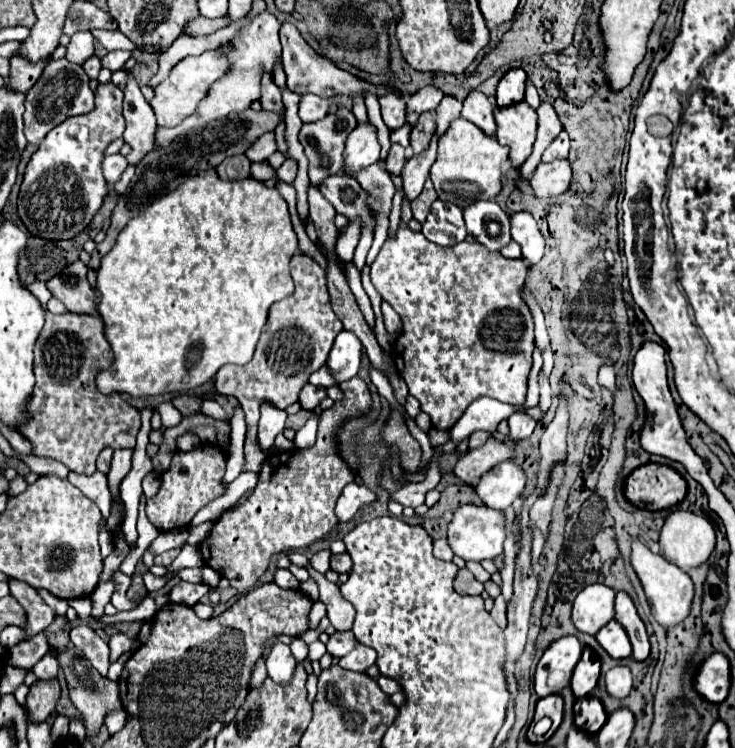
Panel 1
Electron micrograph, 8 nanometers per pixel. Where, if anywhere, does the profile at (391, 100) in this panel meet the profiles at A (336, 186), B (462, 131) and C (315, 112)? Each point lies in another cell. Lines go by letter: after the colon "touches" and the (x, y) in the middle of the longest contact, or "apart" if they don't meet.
A: apart
B: apart
C: apart

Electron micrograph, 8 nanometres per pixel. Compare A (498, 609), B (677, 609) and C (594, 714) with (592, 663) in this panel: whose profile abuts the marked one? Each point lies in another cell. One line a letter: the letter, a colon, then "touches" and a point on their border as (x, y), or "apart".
A: apart
B: apart
C: touches (584, 696)

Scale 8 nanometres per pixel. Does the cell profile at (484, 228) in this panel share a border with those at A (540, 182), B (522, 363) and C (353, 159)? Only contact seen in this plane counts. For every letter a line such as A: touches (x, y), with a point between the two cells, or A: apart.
A: apart
B: touches (485, 246)
C: apart

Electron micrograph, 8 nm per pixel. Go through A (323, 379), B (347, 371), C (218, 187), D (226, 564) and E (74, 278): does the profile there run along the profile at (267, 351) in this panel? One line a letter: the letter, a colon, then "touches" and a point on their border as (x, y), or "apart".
A: touches (314, 371)
B: touches (331, 347)
C: touches (265, 322)
D: touches (262, 464)
E: apart

